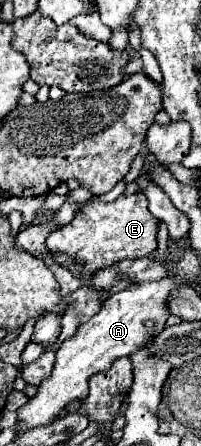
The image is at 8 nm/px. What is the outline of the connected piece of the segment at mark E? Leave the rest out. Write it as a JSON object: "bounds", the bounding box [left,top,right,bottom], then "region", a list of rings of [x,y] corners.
{"bounds":[45,192,159,272],"region":[[[135,192],[131,196],[121,194],[109,204],[101,202],[99,198],[89,200],[75,216],[75,220],[49,234],[45,244],[51,252],[63,252],[71,258],[83,260],[83,268],[87,272],[95,272],[113,266],[125,258],[149,256],[153,250],[157,250],[157,230],[159,220],[149,212],[145,194]]]}

